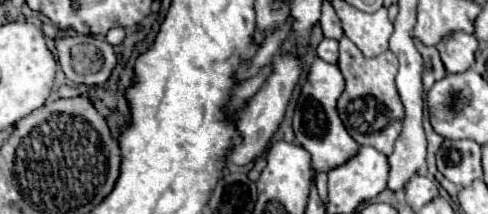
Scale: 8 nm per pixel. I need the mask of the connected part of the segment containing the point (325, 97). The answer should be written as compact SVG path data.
M316 58L310 64L306 82L302 84L302 94L293 116L292 127L296 134L296 142L302 144L312 154L312 168L324 172L328 172L338 164L344 164L350 156L354 156L354 152L358 152L358 144L346 132L336 112L336 100L342 94L342 88L344 88L344 78L340 68L336 64L324 62L322 58Z

